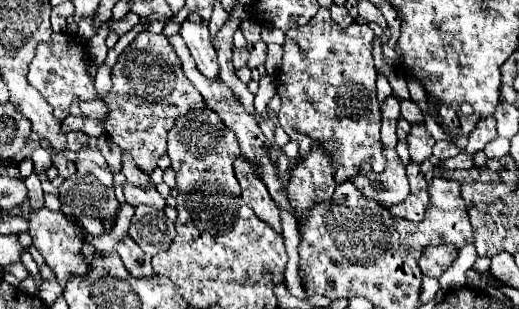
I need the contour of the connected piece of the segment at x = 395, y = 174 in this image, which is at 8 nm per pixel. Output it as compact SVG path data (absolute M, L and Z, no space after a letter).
M384 148L384 158L388 160L388 166L382 174L374 174L370 170L370 164L362 164L360 174L352 178L352 182L372 200L378 200L380 204L394 206L410 194L408 176L402 160L398 158L394 148Z

